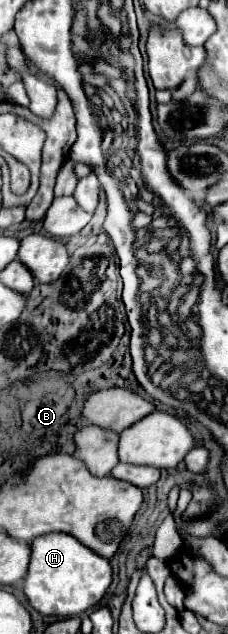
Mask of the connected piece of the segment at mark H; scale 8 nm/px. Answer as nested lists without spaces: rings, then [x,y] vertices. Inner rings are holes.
[[[47,533],[31,541],[33,557],[23,591],[29,603],[43,615],[73,617],[95,607],[113,583],[111,561],[91,551],[79,539],[67,533]]]

